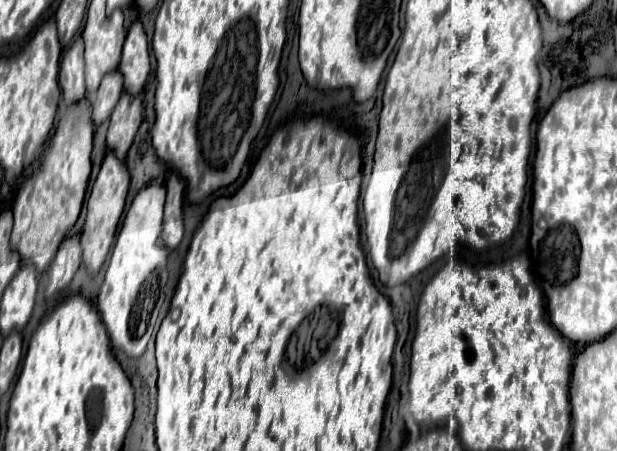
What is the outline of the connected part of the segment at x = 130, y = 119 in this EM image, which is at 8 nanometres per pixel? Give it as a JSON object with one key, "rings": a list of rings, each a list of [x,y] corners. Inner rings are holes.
{"rings":[[[123,93],[111,115],[107,131],[107,149],[115,151],[119,161],[125,161],[141,121],[143,121],[143,99]]]}

